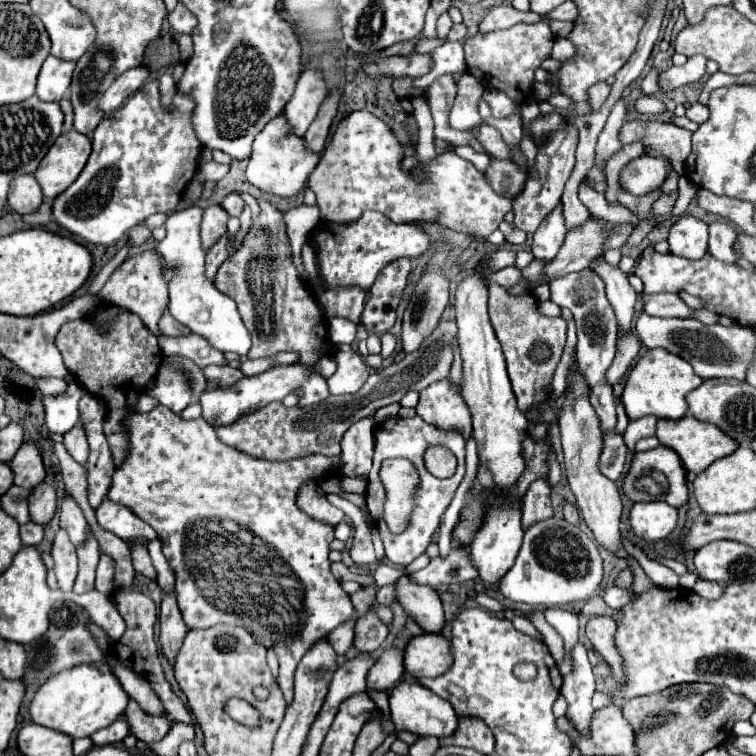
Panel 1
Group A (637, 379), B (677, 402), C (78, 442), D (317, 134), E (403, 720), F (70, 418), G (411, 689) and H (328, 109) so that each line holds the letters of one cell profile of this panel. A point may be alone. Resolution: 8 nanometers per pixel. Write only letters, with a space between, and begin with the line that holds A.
A B
C
D H
E G
F

